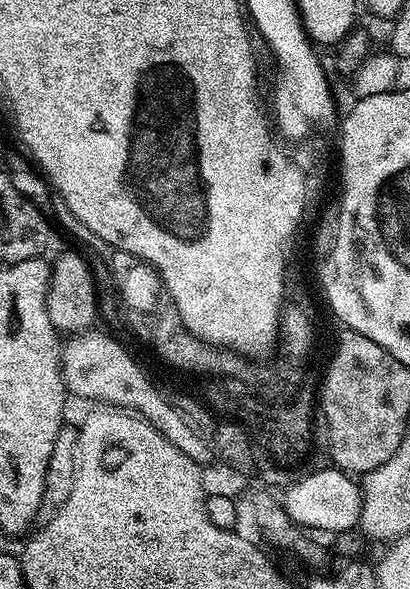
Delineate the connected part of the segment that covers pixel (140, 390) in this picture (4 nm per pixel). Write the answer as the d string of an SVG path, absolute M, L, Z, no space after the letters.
M89 331L69 336L60 350L60 370L64 376L64 388L69 394L81 397L88 403L99 403L104 407L115 407L131 411L149 421L182 455L204 467L214 449L209 438L200 433L156 390L156 385L140 370L140 365L115 341L104 333Z

